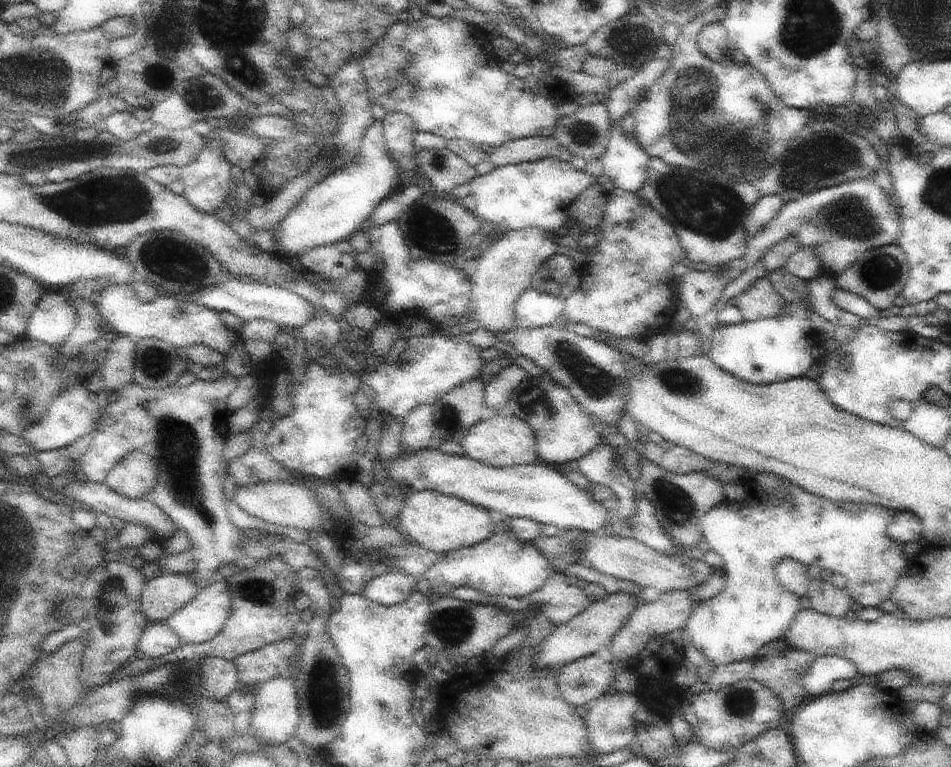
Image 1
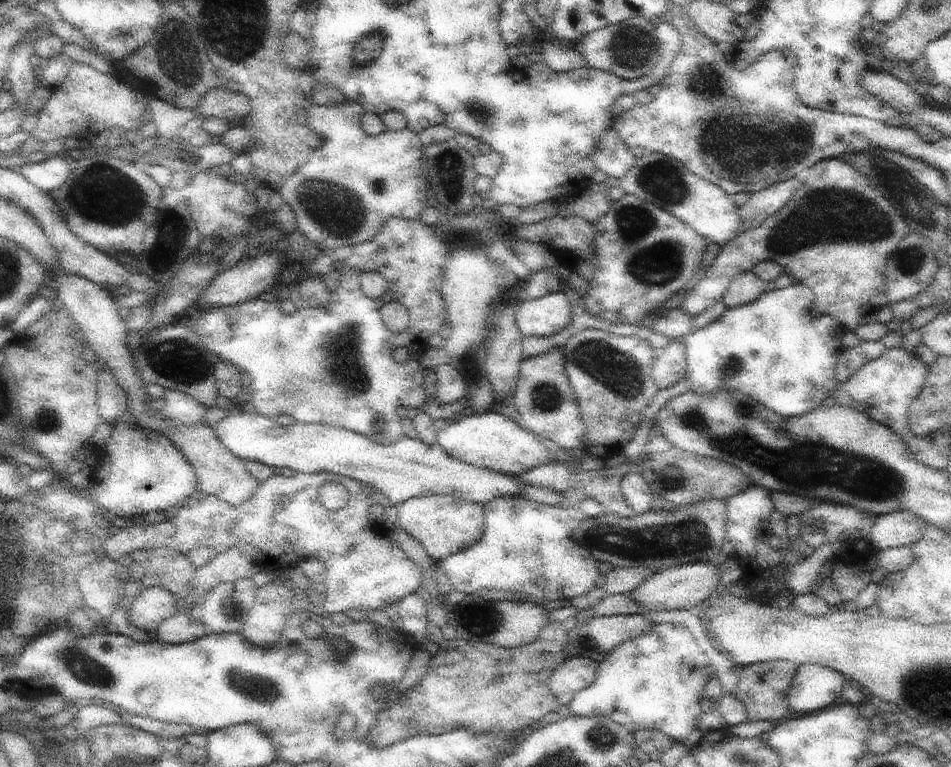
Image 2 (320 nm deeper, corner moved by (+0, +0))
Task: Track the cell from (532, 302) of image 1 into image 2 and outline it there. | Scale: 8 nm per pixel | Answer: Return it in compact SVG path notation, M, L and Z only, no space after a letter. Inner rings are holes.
M563 290L537 299L524 298L516 313L523 337L551 337L572 322L570 302Z

